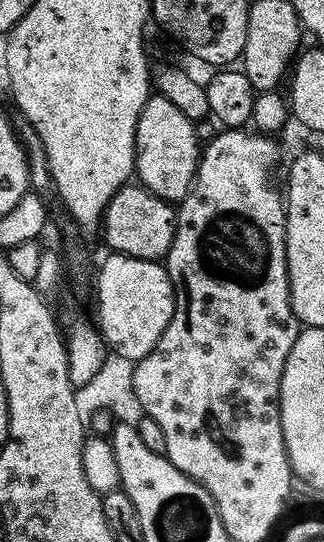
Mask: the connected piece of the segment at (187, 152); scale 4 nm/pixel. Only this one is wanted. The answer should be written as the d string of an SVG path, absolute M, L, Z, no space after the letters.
M150 95L143 106L141 117L137 123L137 159L135 161L135 176L144 188L151 190L159 198L170 202L180 202L193 189L193 180L197 177L197 162L199 159L199 143L194 121L183 114L166 96Z

